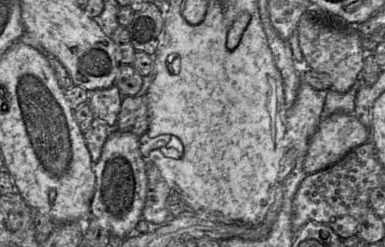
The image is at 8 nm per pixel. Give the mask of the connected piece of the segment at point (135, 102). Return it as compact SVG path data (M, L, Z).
M145 93L136 96L124 96L116 125L113 129L130 132L138 137L149 127L148 100Z

